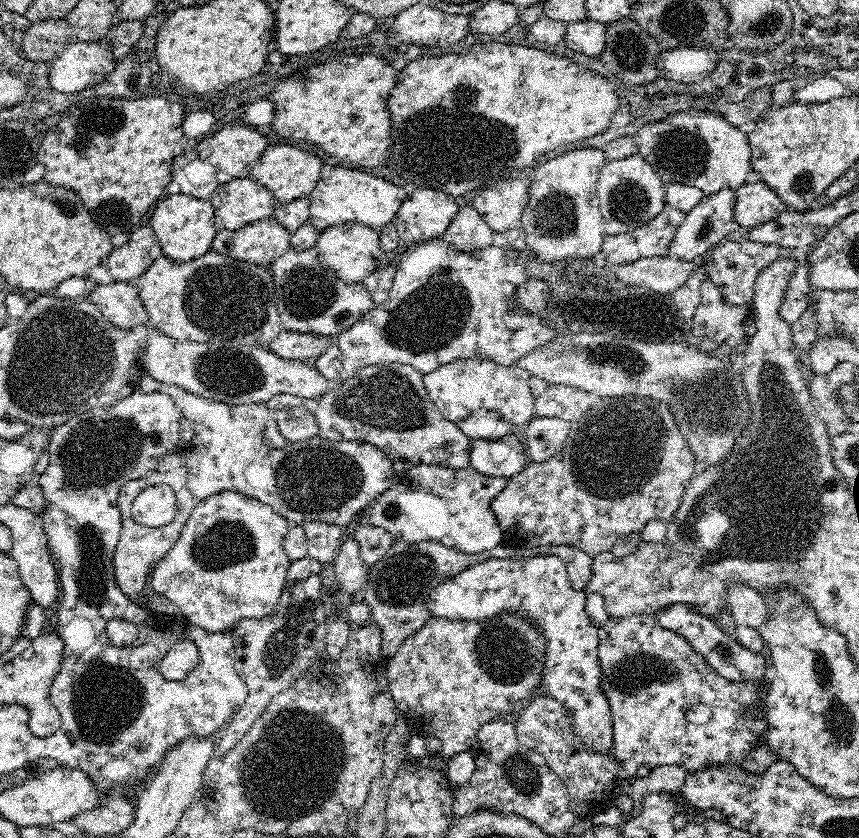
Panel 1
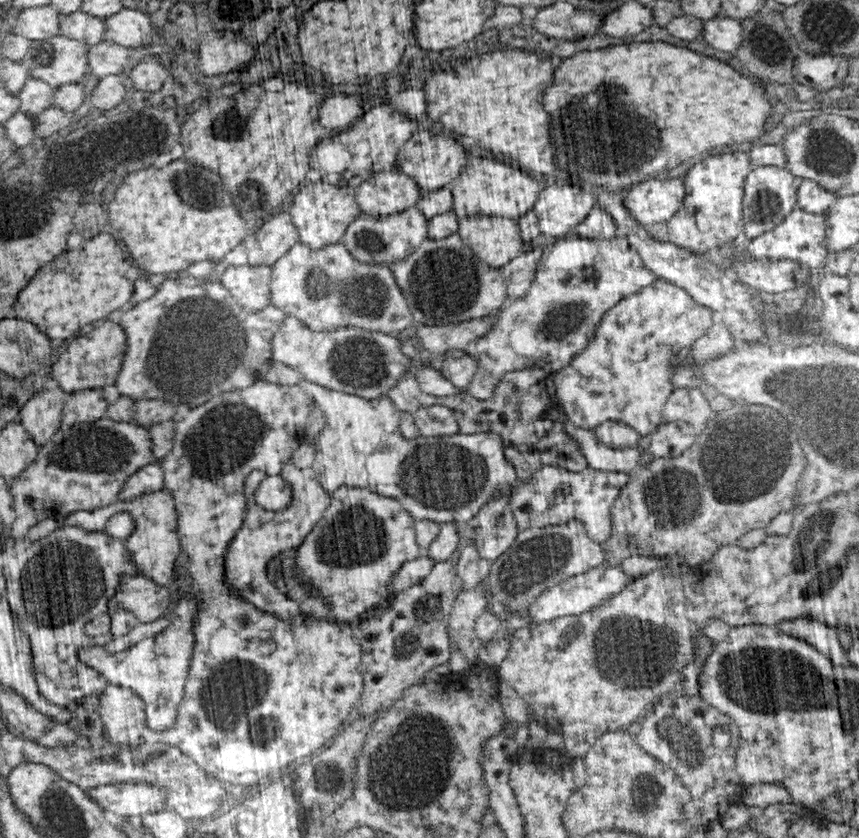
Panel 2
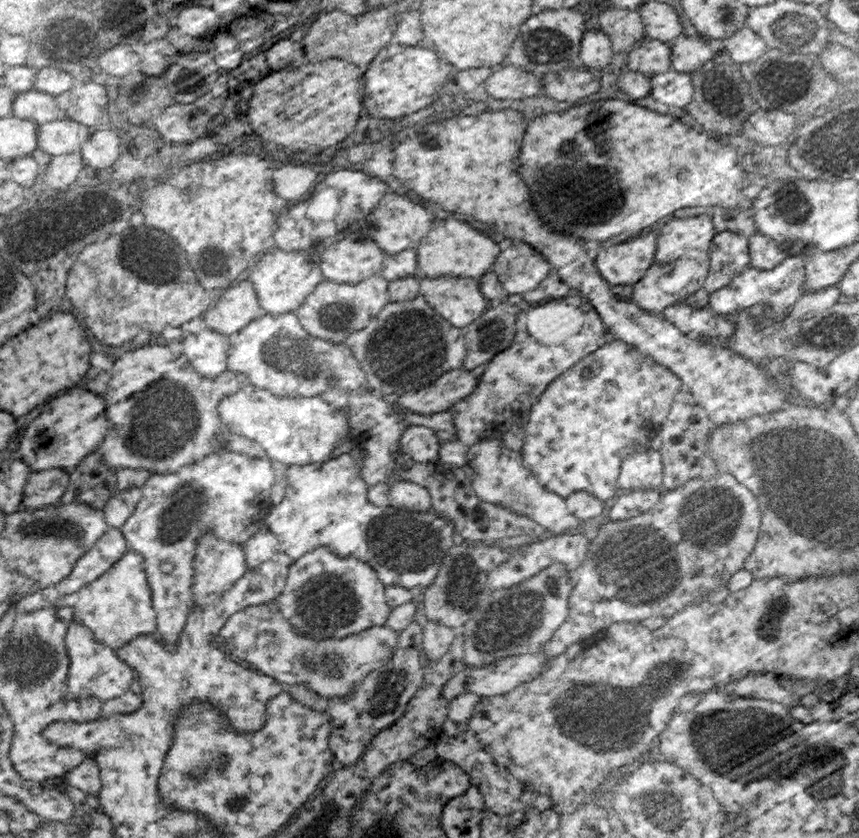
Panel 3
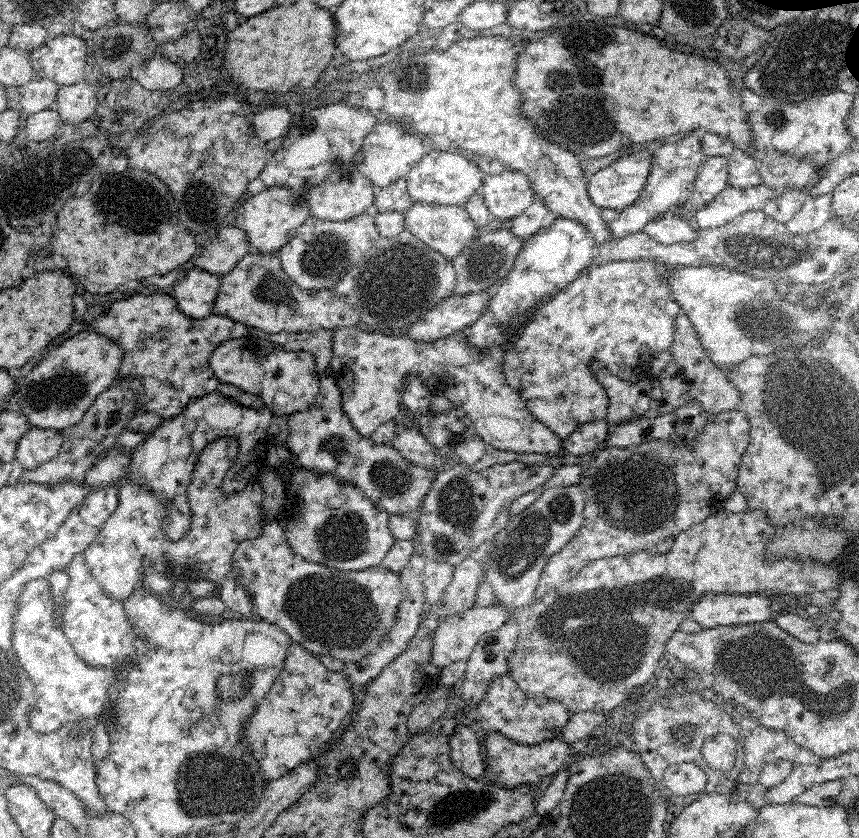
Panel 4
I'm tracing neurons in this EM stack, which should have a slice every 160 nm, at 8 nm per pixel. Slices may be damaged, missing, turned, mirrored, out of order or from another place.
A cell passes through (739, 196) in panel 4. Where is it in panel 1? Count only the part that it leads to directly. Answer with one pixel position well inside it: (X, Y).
(651, 241)

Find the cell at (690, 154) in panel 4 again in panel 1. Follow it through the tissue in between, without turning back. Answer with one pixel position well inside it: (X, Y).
(562, 223)

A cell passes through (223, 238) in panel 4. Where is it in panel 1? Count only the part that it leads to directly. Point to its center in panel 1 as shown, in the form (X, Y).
(126, 263)

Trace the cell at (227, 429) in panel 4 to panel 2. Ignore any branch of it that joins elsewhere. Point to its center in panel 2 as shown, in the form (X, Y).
(242, 715)

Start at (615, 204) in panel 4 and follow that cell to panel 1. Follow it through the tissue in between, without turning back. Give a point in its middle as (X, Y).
(500, 207)

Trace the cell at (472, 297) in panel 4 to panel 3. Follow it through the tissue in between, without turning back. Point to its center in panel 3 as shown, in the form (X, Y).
(450, 386)

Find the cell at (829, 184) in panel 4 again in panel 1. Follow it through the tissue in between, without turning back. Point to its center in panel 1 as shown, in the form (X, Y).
(707, 224)

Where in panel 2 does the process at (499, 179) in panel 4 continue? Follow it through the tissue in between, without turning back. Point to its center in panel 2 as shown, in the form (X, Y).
(561, 206)

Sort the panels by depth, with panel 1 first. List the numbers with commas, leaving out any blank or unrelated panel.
1, 2, 3, 4

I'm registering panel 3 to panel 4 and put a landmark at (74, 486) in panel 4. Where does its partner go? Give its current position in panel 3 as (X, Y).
(74, 530)

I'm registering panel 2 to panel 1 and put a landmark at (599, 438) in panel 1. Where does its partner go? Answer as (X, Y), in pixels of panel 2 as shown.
(730, 443)

